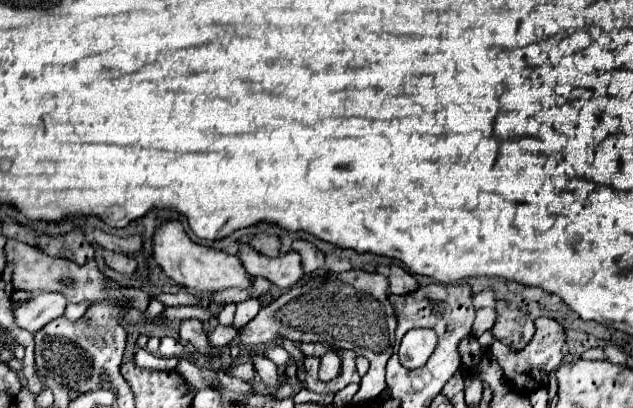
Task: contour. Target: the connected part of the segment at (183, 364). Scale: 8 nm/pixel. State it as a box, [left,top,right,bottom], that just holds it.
[176,358,218,392]

